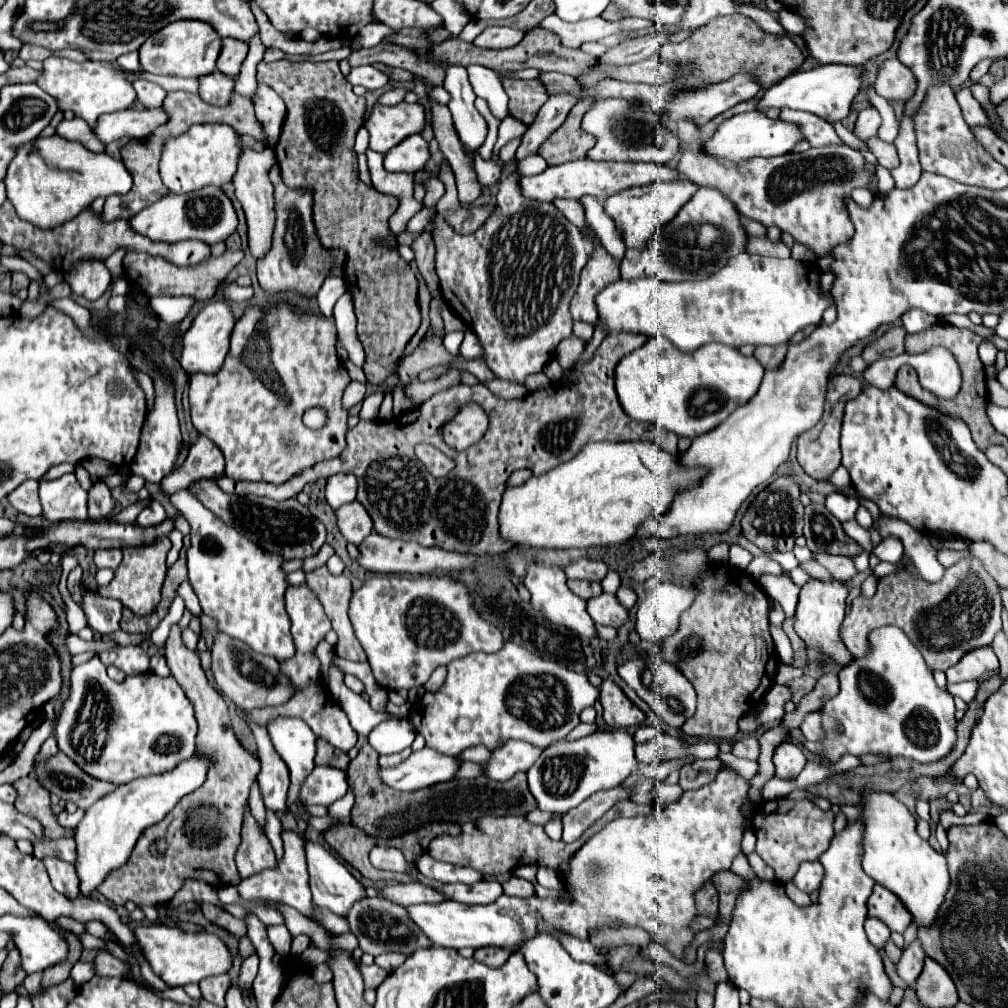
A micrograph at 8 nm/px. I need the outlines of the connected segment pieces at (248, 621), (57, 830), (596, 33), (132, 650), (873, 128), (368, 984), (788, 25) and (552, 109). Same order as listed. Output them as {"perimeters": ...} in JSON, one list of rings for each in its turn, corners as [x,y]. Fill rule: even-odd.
{"perimeters":[[[[190,487],[168,495],[170,503],[184,513],[190,523],[192,547],[188,549],[188,577],[200,599],[202,611],[218,621],[218,631],[244,641],[254,651],[284,661],[294,655],[290,619],[284,611],[284,591],[288,587],[282,573],[282,557],[260,549],[236,529],[224,525],[198,501]]],[[[34,775],[18,779],[14,783],[14,787],[18,791],[18,799],[14,803],[16,811],[20,811],[28,817],[36,817],[44,829],[44,837],[60,839],[60,837],[74,837],[76,835],[76,829],[68,829],[58,823],[56,813],[52,811],[50,793],[48,793],[48,789],[40,787],[40,781],[36,781]]],[[[550,15],[542,21],[542,27],[552,29],[556,35],[562,37],[562,43],[566,47],[580,47],[584,41],[594,41],[594,39],[602,39],[610,33],[616,31],[628,31],[628,29],[644,29],[650,27],[648,21],[644,19],[636,19],[636,17],[628,17],[626,21],[620,23],[610,23],[602,17],[596,19],[584,19],[584,21],[576,21],[576,23],[566,23],[560,21],[560,17]]],[[[134,645],[102,651],[100,659],[104,665],[114,665],[126,675],[140,675],[148,671],[148,665],[150,665],[150,657],[140,647],[134,647]]],[[[870,107],[870,109],[864,109],[860,111],[860,119],[856,121],[856,127],[854,127],[854,135],[862,141],[868,141],[870,137],[878,135],[878,129],[880,129],[880,123],[882,123],[882,117],[880,113]]],[[[356,959],[356,963],[360,965],[360,971],[362,971],[362,977],[364,977],[364,987],[366,989],[376,989],[384,979],[386,979],[386,971],[378,965],[362,965],[360,959]]],[[[782,9],[782,11],[780,11],[780,23],[782,23],[782,27],[784,27],[788,33],[802,35],[804,31],[808,31],[808,21],[806,21],[806,17],[800,15],[800,13],[788,11],[788,9]]],[[[556,93],[552,95],[544,107],[540,109],[536,121],[528,127],[528,131],[522,135],[522,143],[516,151],[516,159],[522,159],[526,155],[532,155],[538,151],[538,147],[548,139],[548,135],[560,127],[560,123],[566,119],[568,111],[576,105],[580,97],[574,93]]]]}

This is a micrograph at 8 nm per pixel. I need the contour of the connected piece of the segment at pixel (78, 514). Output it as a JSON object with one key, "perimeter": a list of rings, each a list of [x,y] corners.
{"perimeter":[[[74,473],[40,483],[40,503],[44,507],[44,517],[54,523],[66,519],[88,519],[86,491],[78,485]]]}

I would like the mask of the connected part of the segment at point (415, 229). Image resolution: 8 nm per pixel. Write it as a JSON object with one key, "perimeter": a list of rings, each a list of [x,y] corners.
{"perimeter":[[[424,206],[409,222],[406,231],[412,233],[421,233],[424,231],[430,218],[436,214],[435,209]]]}

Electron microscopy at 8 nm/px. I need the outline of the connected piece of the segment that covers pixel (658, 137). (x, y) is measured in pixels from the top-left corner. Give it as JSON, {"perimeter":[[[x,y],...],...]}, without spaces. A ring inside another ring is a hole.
{"perimeter":[[[606,99],[592,105],[584,115],[582,129],[596,137],[596,145],[588,151],[592,161],[652,161],[664,165],[678,151],[678,137],[660,123],[660,117],[650,111],[634,111],[624,99]]]}

